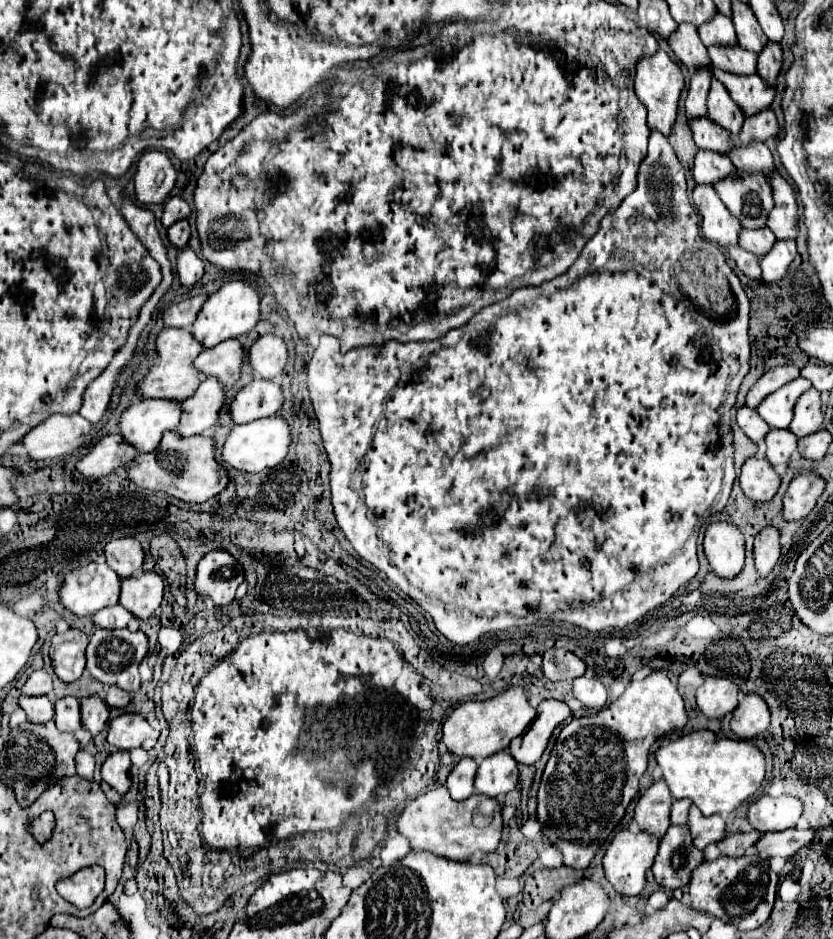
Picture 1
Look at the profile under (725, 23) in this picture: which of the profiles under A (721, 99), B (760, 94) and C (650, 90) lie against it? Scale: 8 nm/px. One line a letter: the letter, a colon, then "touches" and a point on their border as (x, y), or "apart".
A: apart
B: apart
C: apart

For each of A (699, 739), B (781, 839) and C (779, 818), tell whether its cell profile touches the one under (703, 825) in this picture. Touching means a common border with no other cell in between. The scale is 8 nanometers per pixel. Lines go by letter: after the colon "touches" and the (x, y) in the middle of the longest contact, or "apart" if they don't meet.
A: touches (703, 813)
B: apart
C: apart

